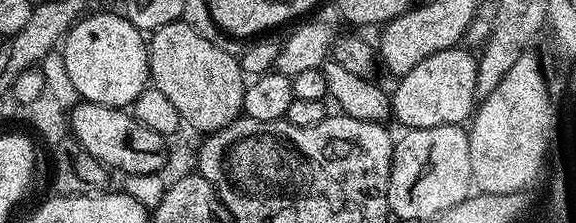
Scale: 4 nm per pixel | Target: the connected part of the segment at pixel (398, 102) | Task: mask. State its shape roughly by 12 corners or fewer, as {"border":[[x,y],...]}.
{"border":[[454,47],[400,74],[401,127],[464,126],[477,57]]}

